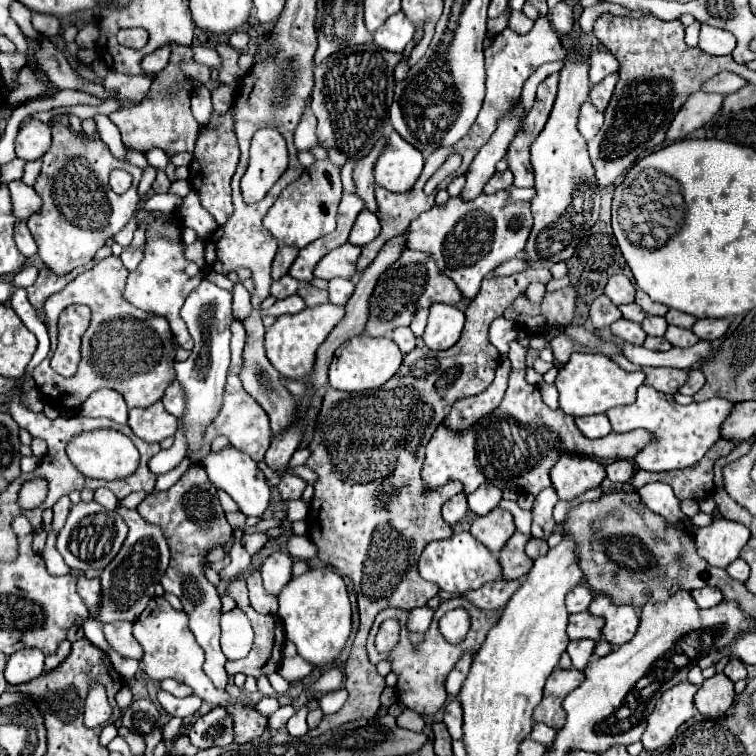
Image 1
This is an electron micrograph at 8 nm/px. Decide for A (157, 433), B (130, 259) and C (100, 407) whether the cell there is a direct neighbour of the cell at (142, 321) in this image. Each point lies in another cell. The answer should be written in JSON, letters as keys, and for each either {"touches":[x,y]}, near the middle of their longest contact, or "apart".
{"A":{"touches":[145,407]},"B":{"touches":[123,264]},"C":{"touches":[108,388]}}

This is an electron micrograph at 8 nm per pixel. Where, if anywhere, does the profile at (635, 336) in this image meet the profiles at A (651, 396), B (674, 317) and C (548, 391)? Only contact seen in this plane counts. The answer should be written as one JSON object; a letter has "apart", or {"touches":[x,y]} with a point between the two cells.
{"A":"apart","B":"apart","C":"apart"}

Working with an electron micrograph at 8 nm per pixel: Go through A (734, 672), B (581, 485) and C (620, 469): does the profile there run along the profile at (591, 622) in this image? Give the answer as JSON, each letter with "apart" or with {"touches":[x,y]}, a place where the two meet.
{"A":"apart","B":"apart","C":"apart"}

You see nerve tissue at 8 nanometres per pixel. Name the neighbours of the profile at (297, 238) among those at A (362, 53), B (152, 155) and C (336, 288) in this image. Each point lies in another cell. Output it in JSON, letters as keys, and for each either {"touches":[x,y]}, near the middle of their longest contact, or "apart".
{"A":{"touches":[334,162]},"B":"apart","C":"apart"}

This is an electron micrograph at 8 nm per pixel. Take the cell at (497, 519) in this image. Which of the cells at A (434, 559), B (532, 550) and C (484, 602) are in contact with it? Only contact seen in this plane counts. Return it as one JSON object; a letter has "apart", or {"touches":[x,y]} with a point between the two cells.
{"A":{"touches":[481,542]},"B":"apart","C":"apart"}

